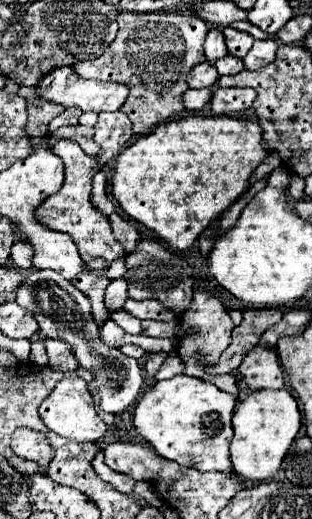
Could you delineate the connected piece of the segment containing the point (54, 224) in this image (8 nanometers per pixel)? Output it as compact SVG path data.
M69 139L58 141L51 150L64 161L64 183L62 183L58 193L46 197L44 203L36 207L34 215L36 215L38 223L44 225L44 227L50 227L52 231L60 229L60 231L72 235L74 243L78 245L80 257L84 261L88 261L92 257L102 257L106 261L114 261L118 257L124 257L124 249L114 239L110 223L108 223L108 217L104 217L98 209L94 209L94 205L90 201L92 177L100 171L98 169L98 161L94 157L86 155L78 147L78 143Z

